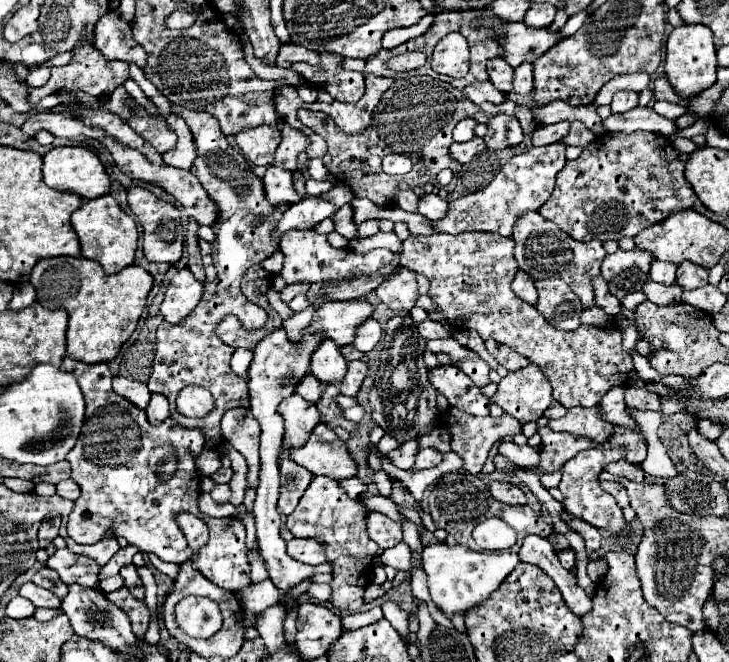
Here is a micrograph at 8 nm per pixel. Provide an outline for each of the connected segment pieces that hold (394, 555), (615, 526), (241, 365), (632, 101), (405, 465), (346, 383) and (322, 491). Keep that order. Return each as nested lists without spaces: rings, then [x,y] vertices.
[[[400,541],[396,547],[390,547],[390,549],[382,551],[380,561],[382,561],[382,565],[390,565],[390,567],[400,569],[400,571],[410,571],[412,569],[410,547],[404,541]]]
[[[592,447],[586,449],[582,453],[578,453],[576,457],[572,457],[566,465],[564,465],[564,473],[562,473],[562,481],[560,481],[560,491],[564,495],[564,511],[572,517],[584,519],[586,523],[604,529],[608,533],[630,533],[626,529],[626,521],[622,517],[622,509],[618,507],[618,503],[614,501],[612,495],[606,495],[604,489],[600,487],[598,475],[604,469],[604,465],[616,461],[616,459],[624,459],[626,457],[626,449],[618,447],[618,449],[608,449],[608,447]]]
[[[236,349],[232,355],[232,371],[240,377],[240,379],[248,379],[248,365],[252,363],[252,351],[246,349]]]
[[[620,91],[612,99],[612,113],[626,113],[638,105],[638,93],[632,91]]]
[[[412,439],[412,441],[406,441],[404,445],[400,445],[400,449],[394,449],[394,453],[390,453],[390,461],[400,467],[400,469],[410,469],[416,461],[416,455],[418,455],[420,447],[418,447],[418,441]]]
[[[350,361],[348,363],[348,371],[344,375],[342,381],[342,393],[348,397],[356,397],[362,385],[362,379],[366,377],[366,363],[364,361]]]
[[[314,477],[298,507],[288,515],[286,521],[286,527],[294,537],[312,537],[326,545],[326,557],[334,565],[330,603],[342,611],[356,611],[364,603],[364,589],[372,583],[372,559],[378,551],[378,545],[370,541],[364,517],[366,507],[360,501],[350,499],[338,487],[338,481],[330,477]]]

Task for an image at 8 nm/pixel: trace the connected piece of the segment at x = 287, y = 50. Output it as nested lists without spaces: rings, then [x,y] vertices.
[[[280,43],[280,51],[276,55],[276,65],[278,67],[288,67],[294,61],[306,61],[310,65],[318,63],[318,53],[296,45],[296,43]]]

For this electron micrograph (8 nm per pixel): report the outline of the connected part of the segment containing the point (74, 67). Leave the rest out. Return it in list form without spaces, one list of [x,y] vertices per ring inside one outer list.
[[[78,45],[74,49],[74,59],[66,67],[52,67],[52,77],[48,79],[46,85],[42,85],[42,87],[26,85],[26,101],[30,101],[28,105],[36,107],[42,97],[58,93],[62,89],[84,91],[84,93],[90,93],[94,97],[100,97],[102,93],[112,93],[114,87],[124,83],[126,77],[128,77],[128,65],[126,63],[122,63],[122,61],[108,61],[92,45]]]

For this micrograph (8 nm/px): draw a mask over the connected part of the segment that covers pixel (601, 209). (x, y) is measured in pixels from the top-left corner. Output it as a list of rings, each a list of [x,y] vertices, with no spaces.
[[[650,131],[602,135],[592,143],[588,143],[578,159],[566,161],[566,165],[558,171],[552,197],[542,205],[540,215],[544,219],[554,221],[564,233],[584,243],[592,239],[618,241],[626,235],[636,237],[646,225],[660,221],[672,211],[688,209],[694,205],[696,193],[692,185],[682,177],[686,157],[688,155],[684,153],[676,153],[676,149],[668,139]]]

